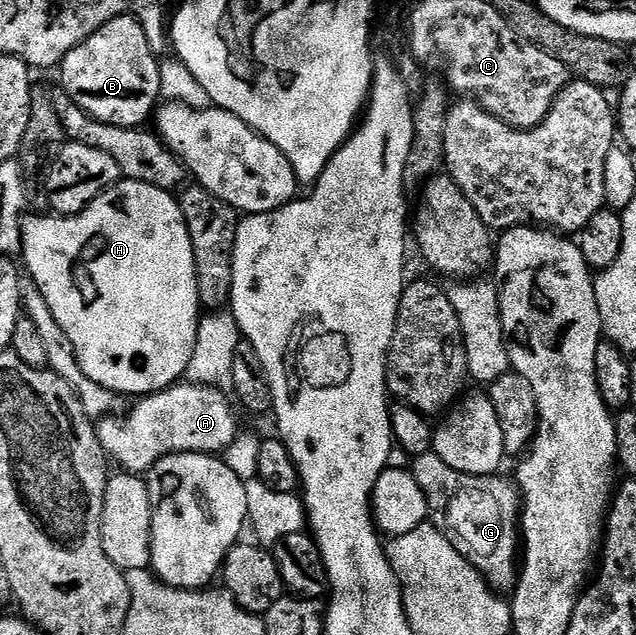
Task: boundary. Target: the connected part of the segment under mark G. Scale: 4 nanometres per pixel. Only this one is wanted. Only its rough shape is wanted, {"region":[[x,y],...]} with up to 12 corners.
{"region":[[437,454],[409,468],[434,526],[496,592],[517,582],[521,492]]}

